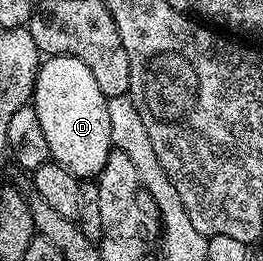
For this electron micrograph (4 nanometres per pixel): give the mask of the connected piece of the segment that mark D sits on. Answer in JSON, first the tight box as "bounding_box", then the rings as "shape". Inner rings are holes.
{"bounding_box":[33,57,113,178],"shape":[[[47,57],[39,67],[33,104],[37,111],[37,119],[41,119],[41,128],[45,130],[45,140],[49,143],[51,160],[56,165],[68,169],[77,178],[98,178],[105,167],[106,160],[110,157],[113,146],[107,98],[101,91],[101,87],[97,87],[97,79],[93,79],[93,71],[89,71],[89,67],[85,67],[85,63],[81,63],[81,59]]]}

